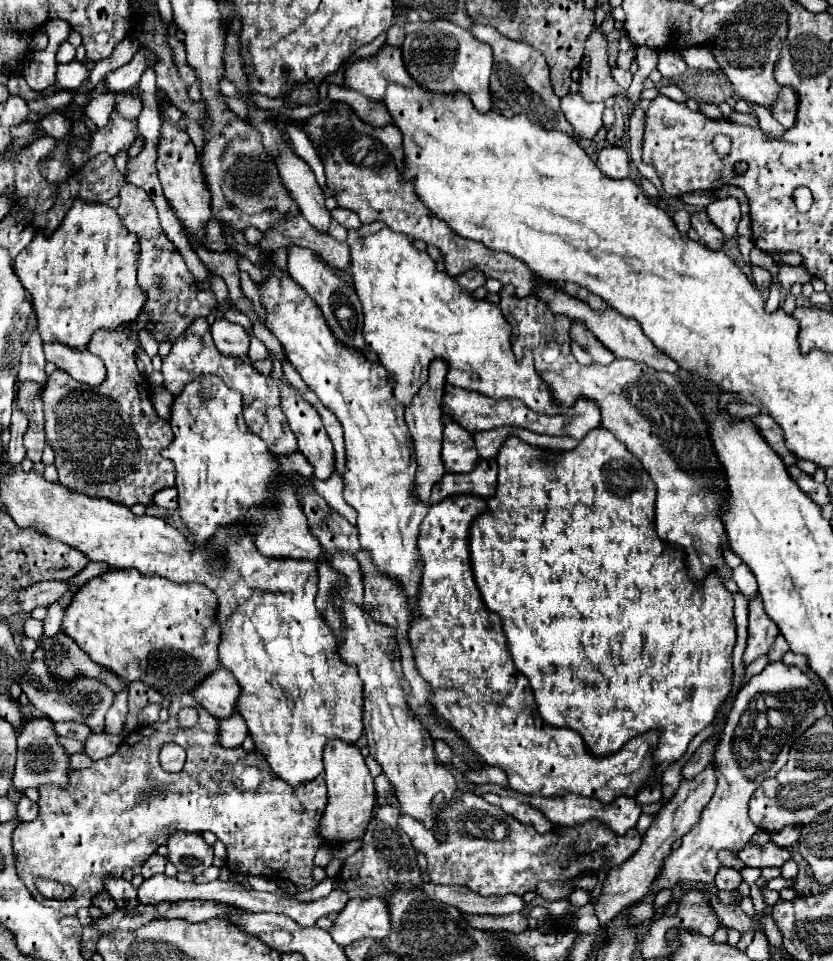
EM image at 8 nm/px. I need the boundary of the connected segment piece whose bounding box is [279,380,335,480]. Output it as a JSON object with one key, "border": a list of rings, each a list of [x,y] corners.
{"border":[[[279,380],[279,390],[281,390],[281,408],[289,420],[289,428],[297,438],[299,450],[315,468],[313,476],[319,480],[327,480],[333,472],[335,456],[333,456],[333,444],[323,428],[321,416],[285,380]]]}

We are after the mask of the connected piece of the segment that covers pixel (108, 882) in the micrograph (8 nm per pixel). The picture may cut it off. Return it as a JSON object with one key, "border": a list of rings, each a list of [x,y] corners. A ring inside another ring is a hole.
{"border":[[[103,876],[103,886],[111,894],[111,898],[129,898],[129,906],[137,906],[137,892],[129,880],[123,876]]]}

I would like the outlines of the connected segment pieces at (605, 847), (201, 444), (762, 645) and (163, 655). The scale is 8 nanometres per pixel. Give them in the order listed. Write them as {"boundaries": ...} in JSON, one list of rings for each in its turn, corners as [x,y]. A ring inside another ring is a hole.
{"boundaries":[[[[463,792],[455,804],[443,806],[443,800],[443,794],[433,798],[435,828],[427,828],[411,816],[399,816],[399,828],[411,838],[415,852],[427,858],[431,882],[467,886],[481,896],[521,896],[535,890],[543,880],[575,878],[585,870],[599,870],[603,864],[613,868],[629,860],[641,844],[641,834],[635,828],[627,836],[615,836],[601,822],[591,820],[583,826],[539,834],[533,826],[517,822],[501,808],[471,792]]],[[[203,374],[201,380],[189,382],[181,394],[175,396],[171,404],[171,428],[173,428],[173,440],[171,444],[161,452],[165,458],[169,458],[175,464],[177,482],[175,488],[179,490],[179,514],[187,522],[187,526],[193,532],[193,542],[197,546],[205,546],[211,536],[215,534],[215,528],[219,524],[231,524],[237,520],[249,520],[257,524],[257,548],[265,556],[283,556],[283,558],[305,558],[305,560],[317,560],[323,554],[323,548],[319,540],[311,534],[307,518],[301,510],[301,502],[295,494],[295,488],[277,488],[275,496],[271,496],[271,480],[279,480],[279,468],[275,468],[275,460],[271,460],[271,452],[267,450],[265,442],[259,440],[257,434],[249,430],[249,426],[243,420],[243,398],[237,390],[231,390],[223,384],[223,380],[215,374]]],[[[755,594],[749,600],[749,640],[747,640],[747,650],[743,654],[745,664],[751,664],[755,658],[767,654],[779,634],[781,632],[777,624],[765,614],[759,594]]],[[[109,570],[79,588],[65,608],[63,630],[97,664],[103,664],[121,680],[141,680],[163,696],[193,692],[207,676],[221,668],[217,646],[221,630],[217,622],[217,596],[203,584],[175,584],[161,576],[143,576],[135,570]]]]}

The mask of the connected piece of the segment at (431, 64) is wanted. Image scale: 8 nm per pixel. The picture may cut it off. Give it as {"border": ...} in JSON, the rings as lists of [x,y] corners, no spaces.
{"border":[[[443,20],[421,22],[419,30],[407,34],[403,42],[403,60],[411,78],[419,84],[439,92],[461,90],[471,98],[479,112],[493,110],[493,98],[489,94],[489,76],[493,66],[491,48],[485,42],[477,40],[469,30],[447,24]]]}

